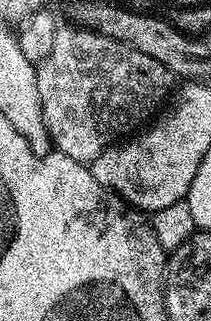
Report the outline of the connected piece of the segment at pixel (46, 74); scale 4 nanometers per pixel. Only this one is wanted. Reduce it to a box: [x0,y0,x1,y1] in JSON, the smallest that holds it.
[36,26,174,162]

